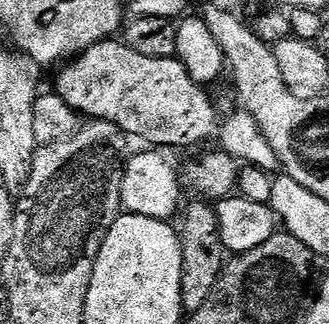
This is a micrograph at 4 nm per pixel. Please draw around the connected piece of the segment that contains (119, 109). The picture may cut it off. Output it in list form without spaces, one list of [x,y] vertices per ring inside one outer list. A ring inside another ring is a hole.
[[[110,38],[91,46],[81,55],[74,56],[58,72],[61,73],[57,76],[55,94],[63,98],[67,106],[74,108],[82,117],[118,124],[126,137],[138,136],[139,139],[149,143],[146,145],[164,146],[166,149],[189,148],[192,144],[201,144],[204,140],[211,139],[218,131],[217,140],[221,143],[218,144],[220,151],[234,156],[242,165],[262,168],[264,172],[270,174],[278,171],[275,150],[271,150],[270,143],[259,130],[255,118],[251,118],[249,112],[236,110],[237,112],[231,113],[221,124],[212,98],[205,93],[208,91],[197,84],[191,78],[191,74],[187,74],[187,70],[176,58],[147,58],[147,54],[138,54],[120,39]]]

